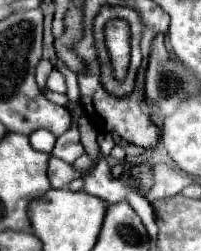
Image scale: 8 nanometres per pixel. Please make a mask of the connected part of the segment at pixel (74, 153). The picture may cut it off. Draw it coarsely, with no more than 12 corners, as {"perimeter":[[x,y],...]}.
{"perimeter":[[72,114],[72,128],[58,136],[54,156],[72,164],[84,154]]}

